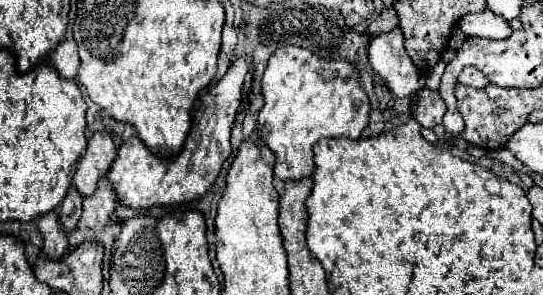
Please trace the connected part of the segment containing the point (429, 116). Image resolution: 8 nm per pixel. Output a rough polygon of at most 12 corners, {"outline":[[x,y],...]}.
{"outline":[[417,91],[409,105],[423,127],[435,127],[445,115],[439,91]]}

